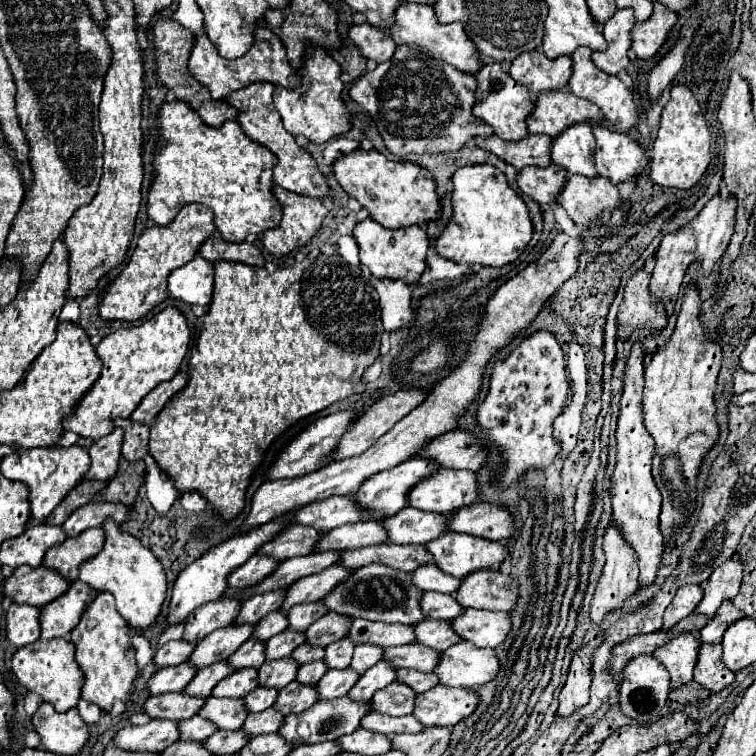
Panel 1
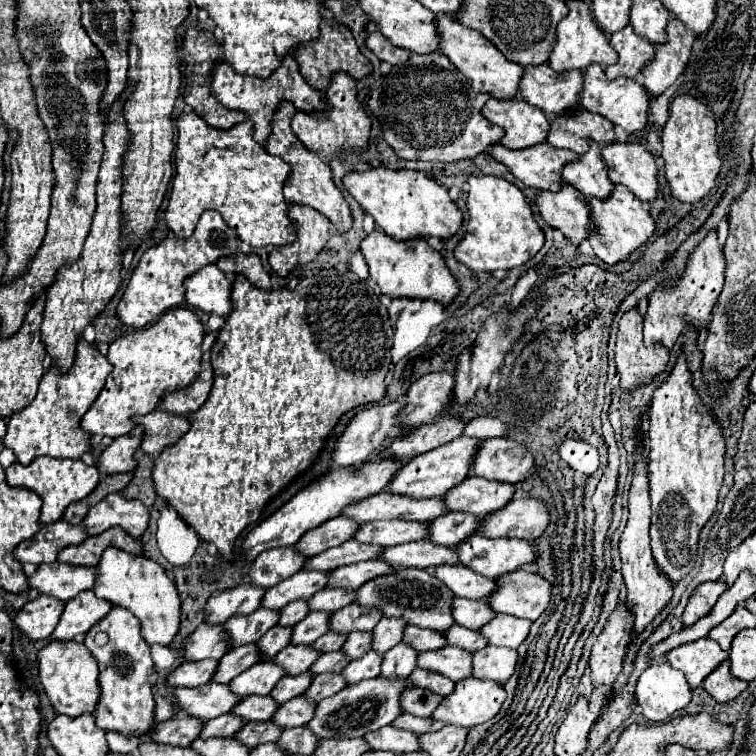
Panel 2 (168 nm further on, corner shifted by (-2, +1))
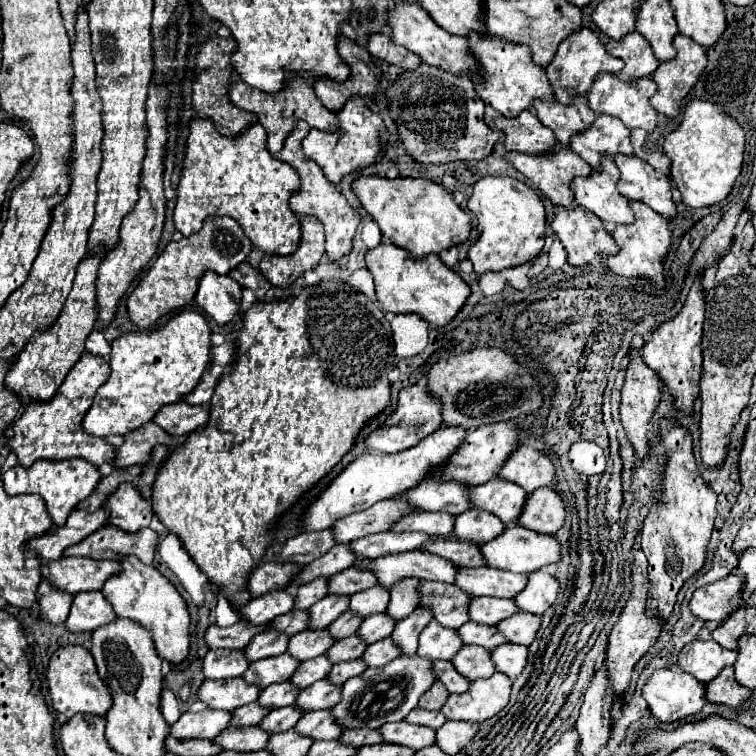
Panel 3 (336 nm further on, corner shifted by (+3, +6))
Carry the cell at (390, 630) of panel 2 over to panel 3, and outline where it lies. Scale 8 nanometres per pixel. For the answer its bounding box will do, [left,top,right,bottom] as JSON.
[386,578,416,622]

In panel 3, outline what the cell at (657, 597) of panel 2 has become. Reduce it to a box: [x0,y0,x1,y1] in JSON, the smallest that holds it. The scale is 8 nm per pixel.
[606,548,662,696]

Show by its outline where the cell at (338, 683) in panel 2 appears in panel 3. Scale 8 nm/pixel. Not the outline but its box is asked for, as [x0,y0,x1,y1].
[326,660,366,684]

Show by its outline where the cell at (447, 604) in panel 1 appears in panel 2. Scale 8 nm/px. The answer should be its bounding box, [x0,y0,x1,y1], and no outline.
[453,597,495,631]

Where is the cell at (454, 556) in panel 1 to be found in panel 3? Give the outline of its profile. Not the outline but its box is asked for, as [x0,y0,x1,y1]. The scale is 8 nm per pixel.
[480,526,560,574]

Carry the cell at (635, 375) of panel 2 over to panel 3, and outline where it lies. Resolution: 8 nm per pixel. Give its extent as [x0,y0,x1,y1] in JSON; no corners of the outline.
[620,350,662,458]

